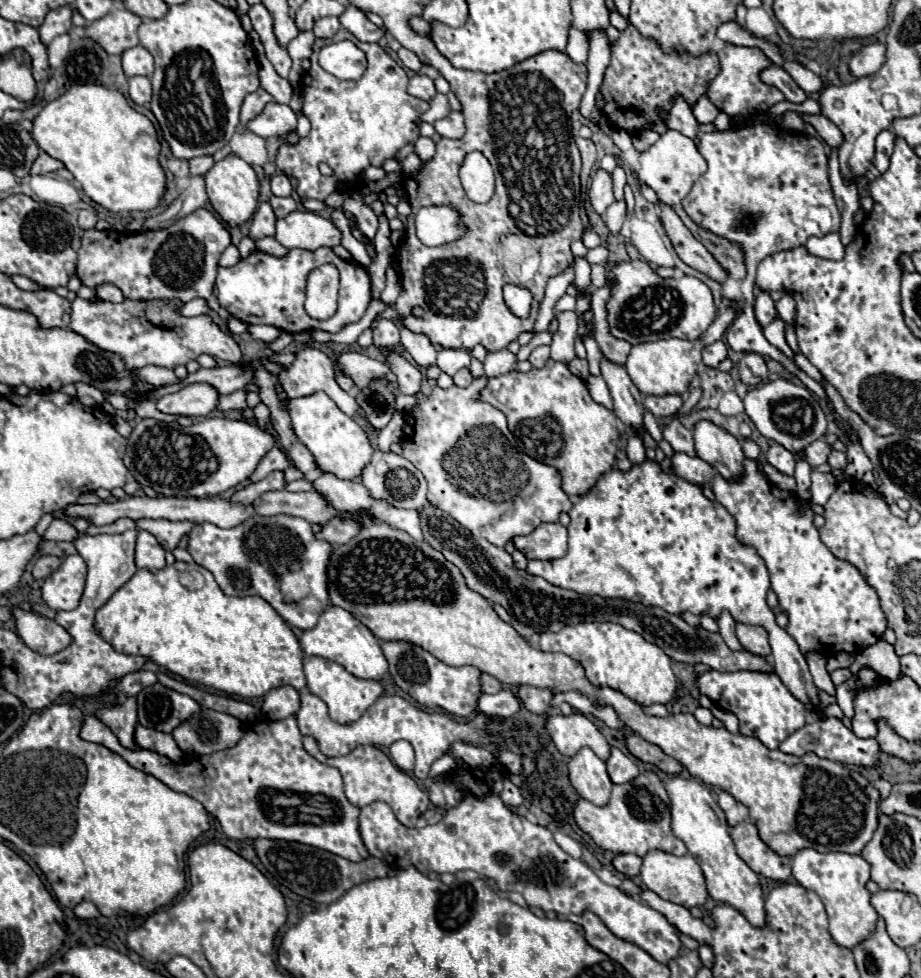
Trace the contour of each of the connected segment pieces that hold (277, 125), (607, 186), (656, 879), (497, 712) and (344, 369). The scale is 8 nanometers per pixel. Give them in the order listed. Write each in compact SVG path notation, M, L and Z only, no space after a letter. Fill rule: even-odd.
M270 102L254 120L248 122L248 130L262 138L282 136L296 130L296 114L288 104Z
M598 170L596 176L594 176L594 180L592 180L590 202L592 202L592 208L600 216L604 216L606 208L614 202L614 196L612 196L612 178L604 170Z
M650 850L642 860L640 878L642 878L644 886L650 888L652 892L656 892L660 898L670 900L674 904L682 904L686 908L702 906L706 902L706 898L708 898L704 874L702 874L700 866L698 866L698 862L694 860L694 856L690 856L690 854L674 856L674 854L662 852L662 850Z
M500 690L498 694L484 694L480 696L480 702L478 702L478 710L492 718L496 716L510 718L518 712L518 708L520 708L520 702L510 690Z
M340 352L336 358L334 358L338 370L352 378L354 384L358 388L366 388L374 378L380 378L380 376L386 376L388 374L388 364L382 362L382 360L374 360L362 352Z

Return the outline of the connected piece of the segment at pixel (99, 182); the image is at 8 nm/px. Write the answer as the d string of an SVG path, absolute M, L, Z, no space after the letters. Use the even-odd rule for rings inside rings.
M76 84L60 98L48 102L42 112L32 120L32 138L38 146L60 160L80 182L84 194L96 204L110 212L132 212L132 210L152 210L158 206L164 194L164 172L158 164L160 142L152 122L130 108L128 100L118 92L102 84Z

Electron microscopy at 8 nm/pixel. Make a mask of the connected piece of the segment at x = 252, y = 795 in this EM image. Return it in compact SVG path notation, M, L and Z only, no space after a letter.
M86 716L80 736L120 754L130 766L152 774L168 788L198 800L232 840L270 838L300 842L350 862L362 862L370 856L358 830L360 808L348 802L340 770L318 762L302 748L302 734L294 716L276 722L256 722L256 726L244 732L234 748L200 756L186 764L176 764L154 750L124 748L112 730L96 716Z

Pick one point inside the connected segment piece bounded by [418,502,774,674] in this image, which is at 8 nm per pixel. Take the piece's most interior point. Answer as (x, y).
(535, 606)

